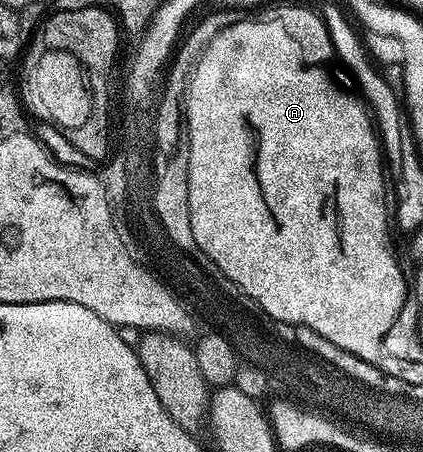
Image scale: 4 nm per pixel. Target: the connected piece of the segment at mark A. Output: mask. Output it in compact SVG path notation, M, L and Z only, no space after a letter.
M239 20L233 24L235 32L221 34L221 38L217 38L197 59L187 82L189 90L187 86L187 93L183 98L185 120L189 128L187 161L190 226L195 244L218 266L224 276L234 282L246 299L250 298L263 313L270 314L268 317L272 321L306 326L319 336L331 340L331 344L335 344L340 350L351 352L356 358L370 360L379 356L381 347L385 345L387 328L395 324L407 297L405 274L389 243L391 210L390 207L385 207L387 174L383 169L383 147L374 119L364 101L353 102L353 98L345 98L341 90L333 90L325 74L317 74L317 70L301 70L301 58L296 55L296 40L286 40L285 32L279 32L277 26L271 24L269 34L269 24L264 26L263 23L255 23L253 34L241 34Z

